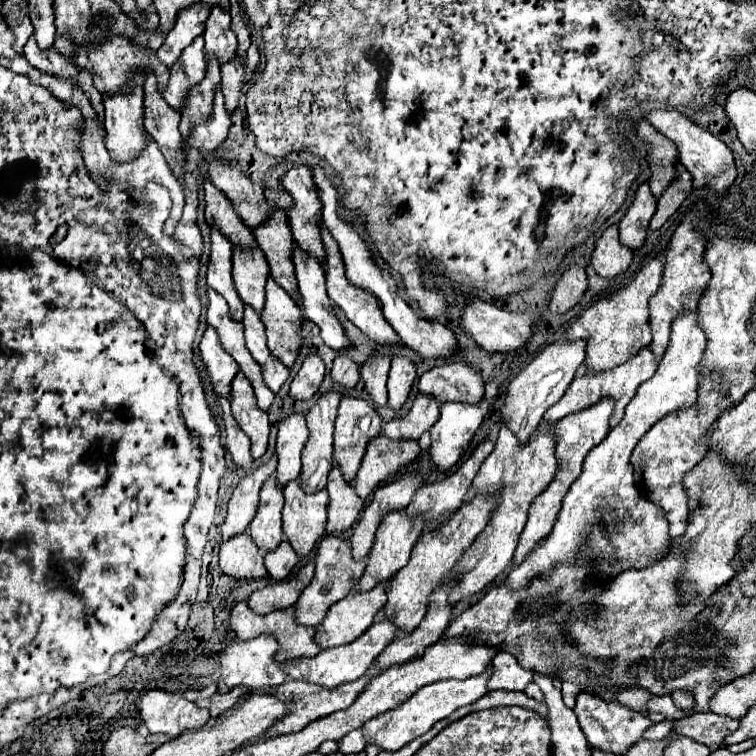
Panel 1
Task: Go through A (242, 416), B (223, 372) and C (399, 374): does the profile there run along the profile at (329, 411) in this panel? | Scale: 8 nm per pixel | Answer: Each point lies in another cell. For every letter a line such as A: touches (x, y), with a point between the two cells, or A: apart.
A: apart
B: apart
C: apart

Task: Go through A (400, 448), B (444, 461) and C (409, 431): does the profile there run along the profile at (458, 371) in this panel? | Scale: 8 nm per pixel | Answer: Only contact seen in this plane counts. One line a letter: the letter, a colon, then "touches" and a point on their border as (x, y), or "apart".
A: apart
B: touches (460, 401)
C: touches (431, 396)

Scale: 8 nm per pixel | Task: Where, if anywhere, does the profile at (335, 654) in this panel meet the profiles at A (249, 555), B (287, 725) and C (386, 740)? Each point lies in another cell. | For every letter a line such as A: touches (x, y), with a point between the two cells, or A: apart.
A: apart
B: touches (341, 683)
C: apart

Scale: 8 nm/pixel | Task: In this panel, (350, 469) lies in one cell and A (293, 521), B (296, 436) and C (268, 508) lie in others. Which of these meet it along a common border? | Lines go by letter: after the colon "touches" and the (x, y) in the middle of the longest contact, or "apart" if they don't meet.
A: apart
B: apart
C: apart

